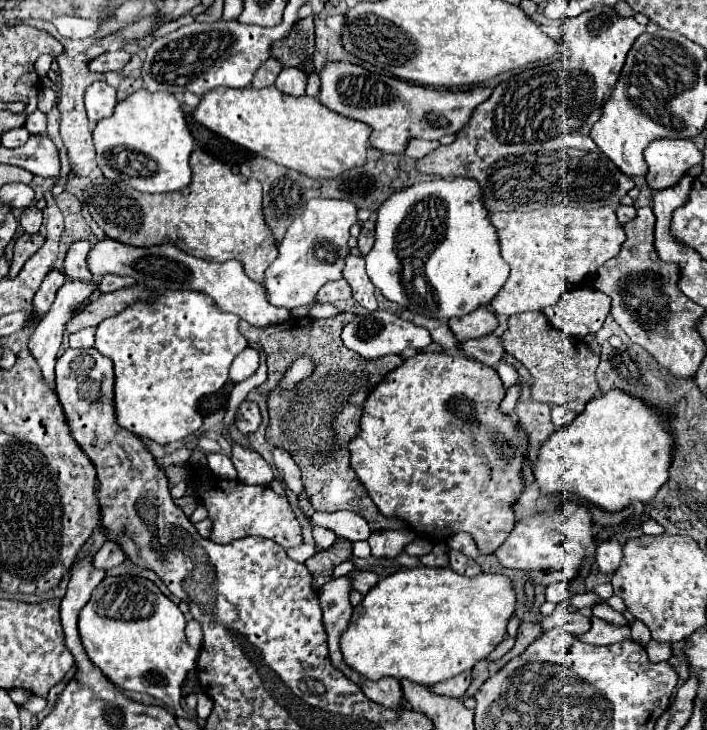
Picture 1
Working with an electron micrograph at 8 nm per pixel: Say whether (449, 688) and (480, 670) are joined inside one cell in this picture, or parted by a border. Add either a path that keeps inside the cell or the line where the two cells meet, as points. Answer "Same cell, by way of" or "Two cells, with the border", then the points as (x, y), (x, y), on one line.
Two cells, with the border (460, 699), (469, 689), (473, 681), (472, 671)

